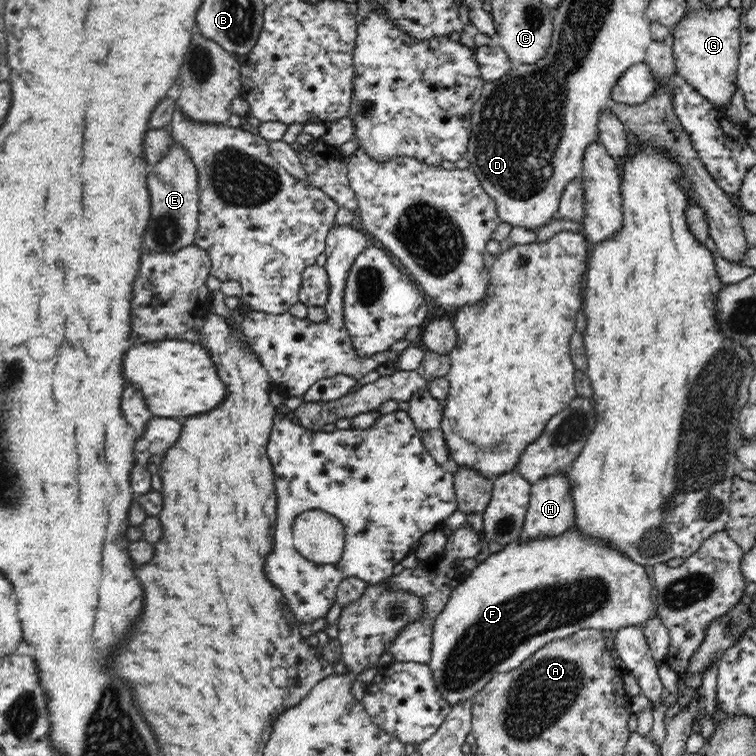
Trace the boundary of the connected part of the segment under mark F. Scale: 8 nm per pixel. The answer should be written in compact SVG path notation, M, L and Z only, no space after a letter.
M573 526L559 537L544 537L543 539L530 541L529 543L518 543L516 541L504 545L501 552L491 554L486 562L479 564L477 568L474 568L471 573L468 573L462 579L455 590L452 591L448 602L444 606L444 610L436 616L432 630L431 656L428 661L428 667L430 667L432 677L434 677L434 683L436 683L436 690L440 692L440 697L445 702L448 702L451 707L456 706L456 704L466 704L466 702L472 700L473 696L490 682L490 679L495 674L507 673L518 668L526 659L529 659L535 652L543 649L552 641L566 638L568 635L589 628L613 634L618 629L627 626L642 625L655 612L653 599L654 588L650 584L650 578L646 574L644 567L635 564L632 560L620 554L620 551L616 551L616 549L608 547L608 545L602 545L596 539L584 537Z

